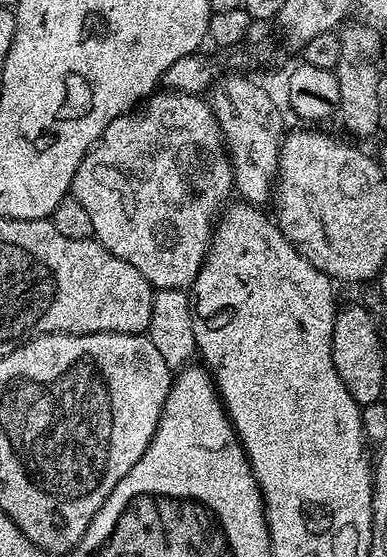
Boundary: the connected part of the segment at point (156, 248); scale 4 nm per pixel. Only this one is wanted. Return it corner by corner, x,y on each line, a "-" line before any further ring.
159,90
146,101
145,107
147,109
144,112
132,110
125,116
113,118
113,122
109,122
109,126
105,126
105,134
101,134
101,138
91,147
89,154
85,154
81,166
77,166
77,174
73,174
70,195
75,196
77,202
81,202
82,208
88,212
89,218
93,222
94,239
99,241
102,248
109,250
109,254
121,258
121,262
129,262
129,266
141,270
141,274
145,274
145,278
151,283
152,289
178,288
187,290
197,278
203,260
207,257
213,225
216,223
221,209
233,196
235,179
231,169
231,157
227,151
227,145
223,142
223,131
219,128
211,105
202,95

